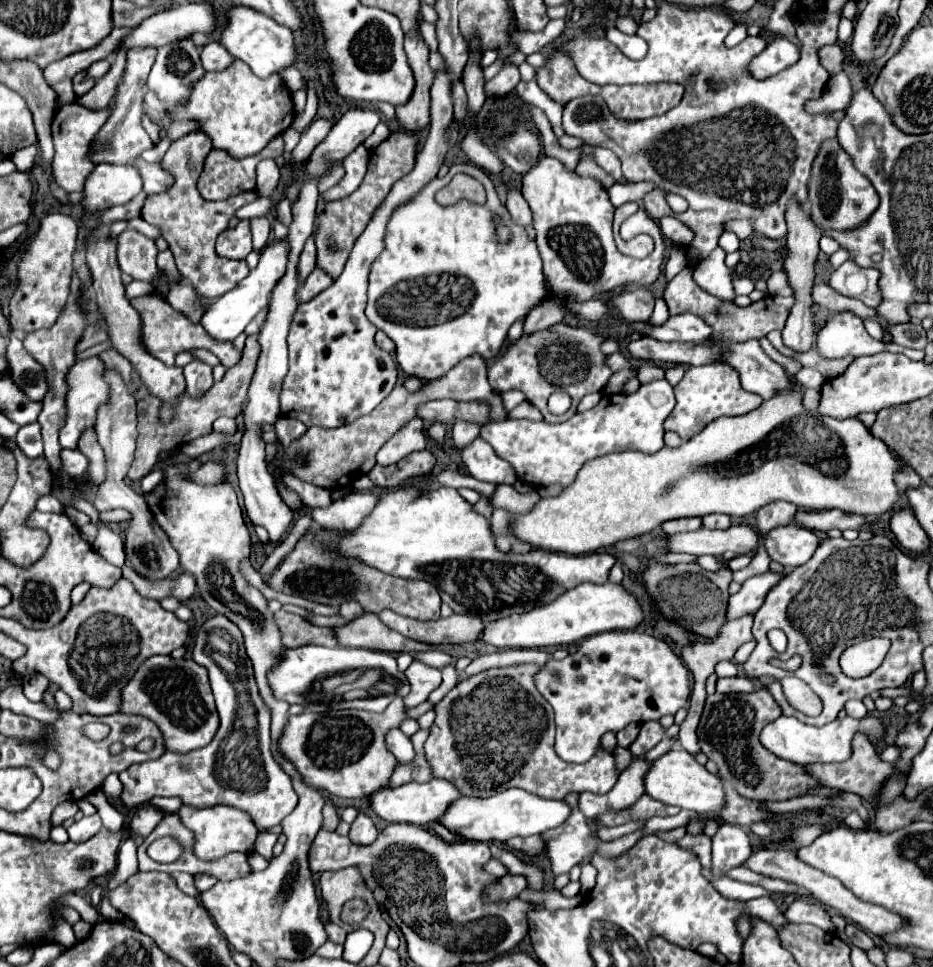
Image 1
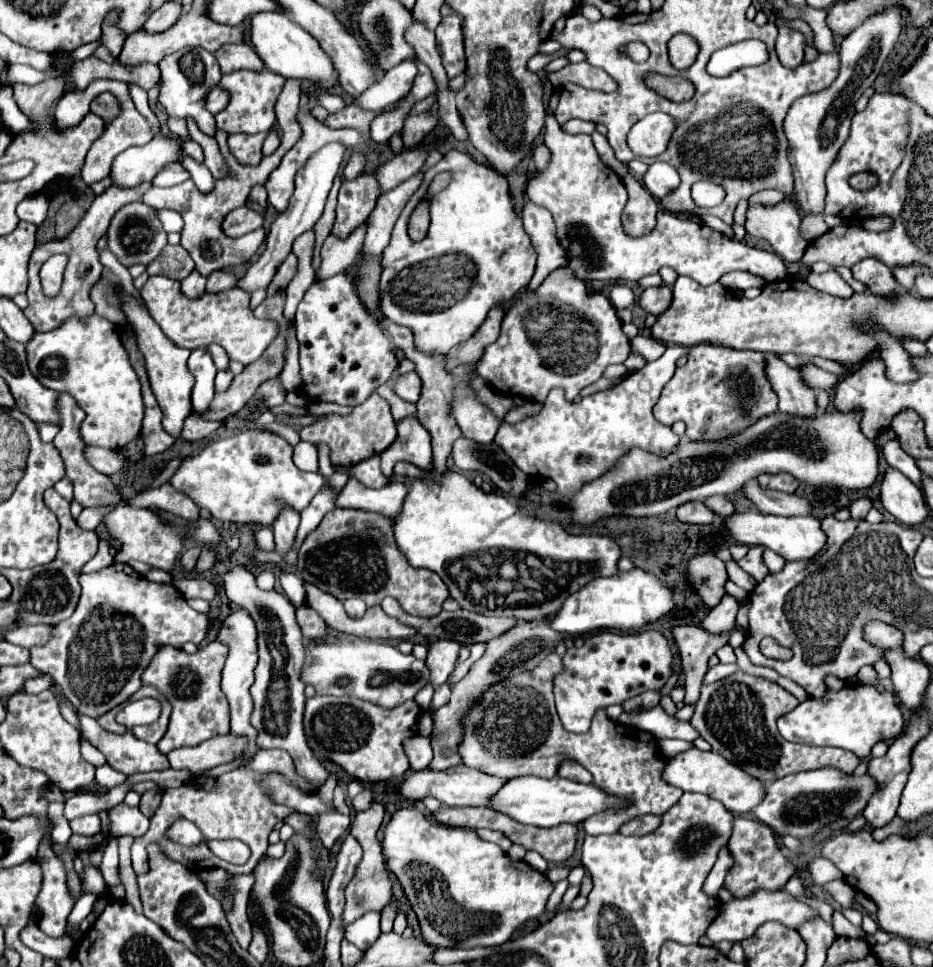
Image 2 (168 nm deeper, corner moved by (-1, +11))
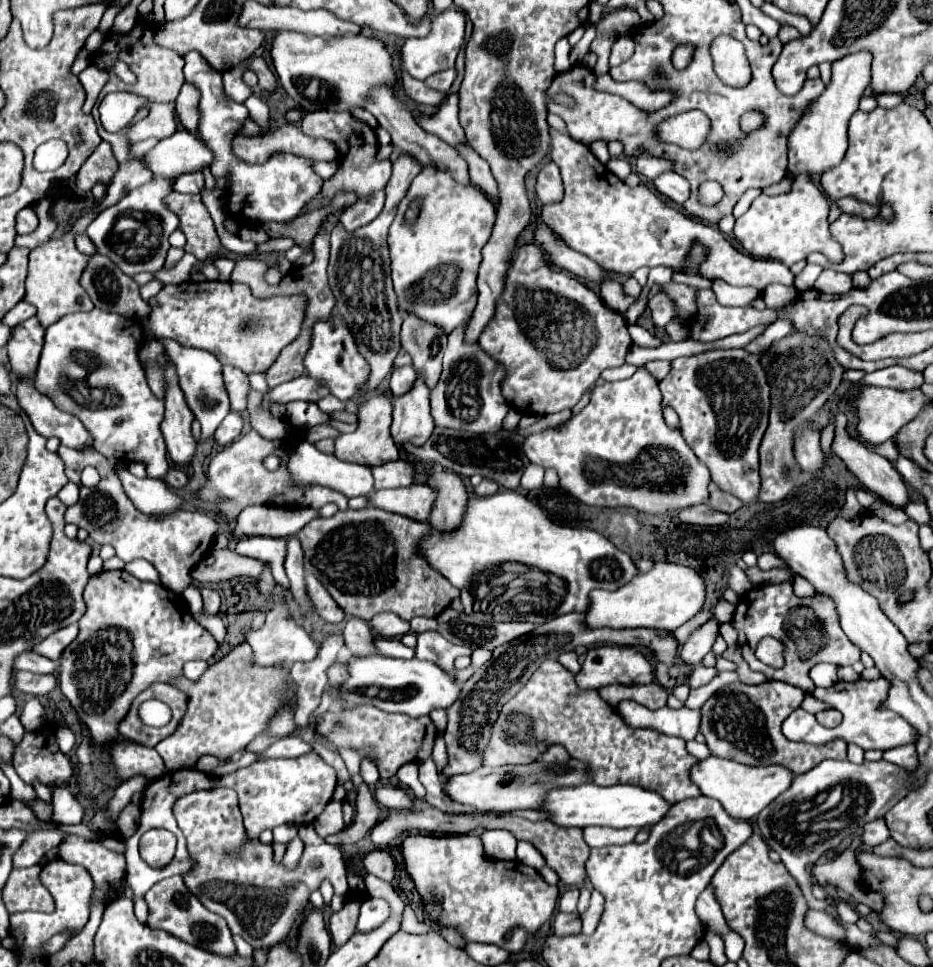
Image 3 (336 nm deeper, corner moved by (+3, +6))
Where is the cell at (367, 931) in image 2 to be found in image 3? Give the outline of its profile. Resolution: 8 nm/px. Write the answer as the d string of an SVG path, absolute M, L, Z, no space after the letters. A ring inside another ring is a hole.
M366 898L362 902L362 910L360 910L358 932L378 928L388 916L390 916L390 904L384 898Z

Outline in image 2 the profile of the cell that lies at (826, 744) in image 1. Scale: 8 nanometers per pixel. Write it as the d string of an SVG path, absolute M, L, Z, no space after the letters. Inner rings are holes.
M852 685L840 691L826 693L826 701L806 699L790 713L778 717L778 731L786 741L818 745L818 747L840 747L852 751L856 757L864 759L878 741L890 741L902 733L904 719L894 703L894 697L878 693L874 687Z

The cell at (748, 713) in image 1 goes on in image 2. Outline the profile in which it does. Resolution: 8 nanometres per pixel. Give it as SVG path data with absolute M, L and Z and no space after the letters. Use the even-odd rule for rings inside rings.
M738 671L722 681L702 687L702 695L696 703L690 723L700 733L700 737L712 745L712 751L722 753L722 757L762 783L770 783L800 771L824 769L830 765L842 773L852 773L860 763L854 753L834 747L796 745L778 733L776 717L792 711L796 705L798 699L778 683Z

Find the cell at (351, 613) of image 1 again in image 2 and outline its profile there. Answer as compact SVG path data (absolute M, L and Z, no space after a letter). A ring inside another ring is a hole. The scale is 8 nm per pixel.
M352 597L352 599L346 599L346 601L344 601L344 609L346 609L346 613L348 613L350 617L362 617L362 613L366 611L366 603L364 603L362 599Z

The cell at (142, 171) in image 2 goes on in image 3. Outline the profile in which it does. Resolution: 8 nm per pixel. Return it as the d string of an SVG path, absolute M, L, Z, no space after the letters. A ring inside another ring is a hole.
M184 128L162 140L148 154L144 154L144 162L146 166L150 166L154 176L162 174L166 178L204 170L212 164L212 160L214 152L206 146L206 142L198 134Z

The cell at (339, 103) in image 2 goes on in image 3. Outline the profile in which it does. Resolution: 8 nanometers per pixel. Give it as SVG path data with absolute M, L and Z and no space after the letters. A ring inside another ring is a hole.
M351 108L350 113L358 120L368 123L368 125L375 129L378 126L378 122L374 116L369 113L368 111L362 109L362 108Z

